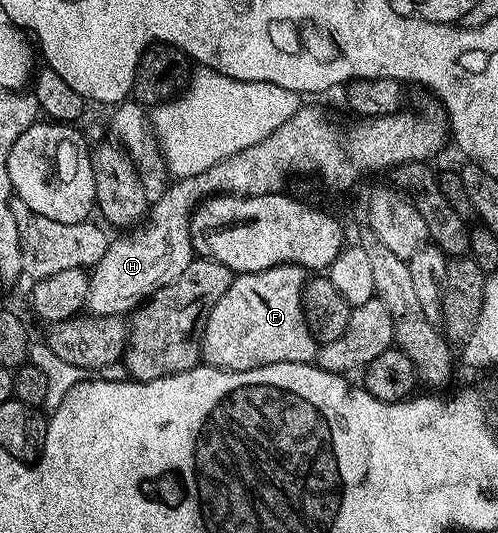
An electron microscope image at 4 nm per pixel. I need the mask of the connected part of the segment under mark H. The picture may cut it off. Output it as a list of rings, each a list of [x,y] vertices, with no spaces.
[[[295,108],[292,117],[276,127],[268,139],[260,139],[260,143],[208,167],[208,171],[200,175],[175,180],[174,186],[155,205],[153,202],[149,206],[144,220],[123,232],[126,233],[123,237],[115,236],[98,264],[93,266],[90,293],[86,296],[89,312],[102,317],[129,314],[157,289],[176,280],[196,260],[194,245],[190,242],[190,216],[198,201],[200,205],[215,195],[240,198],[272,195],[278,193],[278,187],[290,173],[318,171],[326,175],[330,183],[356,179],[355,162],[343,157],[337,142],[326,136],[322,123],[319,108]]]

